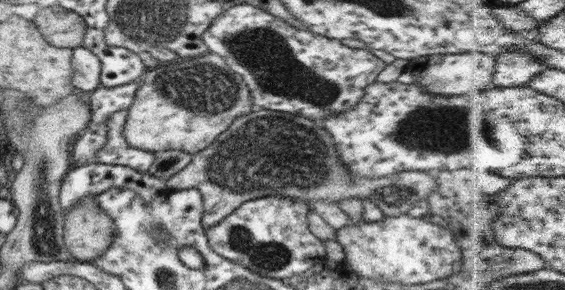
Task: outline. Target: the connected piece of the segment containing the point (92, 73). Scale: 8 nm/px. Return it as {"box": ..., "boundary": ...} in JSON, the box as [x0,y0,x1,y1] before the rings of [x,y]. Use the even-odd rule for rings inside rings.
{"box":[72,46,101,93],"boundary":[[[78,46],[72,49],[73,78],[72,85],[85,93],[90,93],[101,86],[101,63],[88,48]]]}

